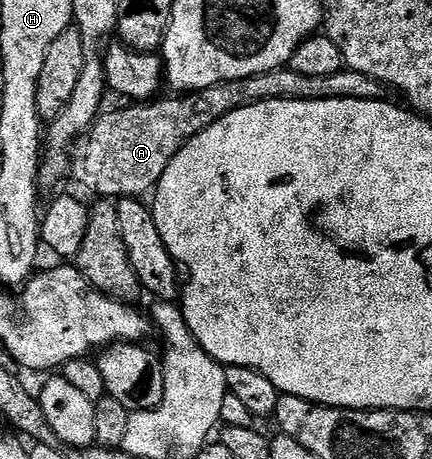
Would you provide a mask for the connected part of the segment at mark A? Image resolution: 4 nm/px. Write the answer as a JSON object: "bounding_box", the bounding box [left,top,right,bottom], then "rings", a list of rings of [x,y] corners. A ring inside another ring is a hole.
{"bounding_box":[68,68,383,200],"rings":[[[283,68],[212,84],[203,90],[182,92],[174,96],[178,98],[162,96],[145,104],[126,104],[123,110],[107,109],[99,113],[93,126],[74,143],[68,158],[68,170],[84,189],[98,194],[94,196],[106,200],[142,198],[157,187],[176,152],[180,152],[188,140],[204,132],[204,128],[228,116],[228,112],[236,112],[252,102],[272,100],[347,98],[376,102],[383,97],[382,93],[382,83],[372,80],[372,76],[364,76],[364,72],[349,68],[336,72],[336,76],[300,76],[300,72]]]}

